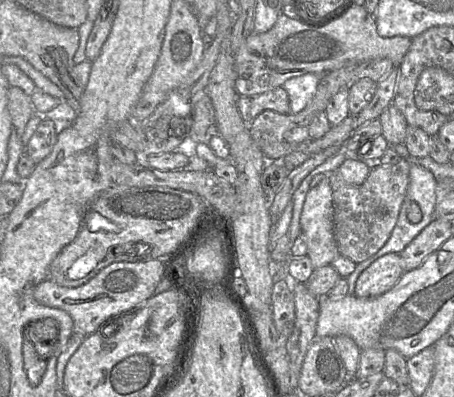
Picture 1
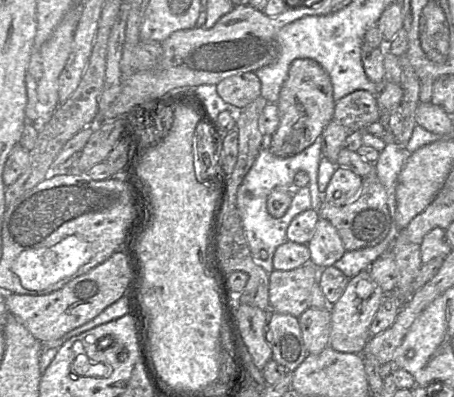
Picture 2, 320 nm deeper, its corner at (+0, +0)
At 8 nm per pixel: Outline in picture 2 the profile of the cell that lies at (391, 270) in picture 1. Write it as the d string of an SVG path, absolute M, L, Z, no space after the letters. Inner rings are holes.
M363 270L350 278L342 296L329 306L331 313L329 346L340 352L362 354L371 336L369 327L384 294L380 286L371 278L368 270Z

